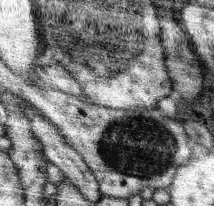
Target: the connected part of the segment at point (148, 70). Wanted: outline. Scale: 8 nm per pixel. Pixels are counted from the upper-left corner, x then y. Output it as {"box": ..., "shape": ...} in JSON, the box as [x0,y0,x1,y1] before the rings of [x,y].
{"box":[51,29,172,109],"shape":[[[145,29],[145,49],[141,55],[135,57],[133,67],[111,75],[111,77],[99,77],[93,73],[93,69],[89,69],[85,63],[73,61],[65,51],[55,49],[51,52],[55,53],[57,61],[61,61],[61,66],[72,75],[73,79],[79,83],[79,89],[85,95],[85,101],[95,104],[110,107],[113,109],[137,109],[137,108],[155,108],[156,103],[171,93],[172,85],[165,62],[163,61],[164,49],[159,39],[159,31],[161,29]]]}

